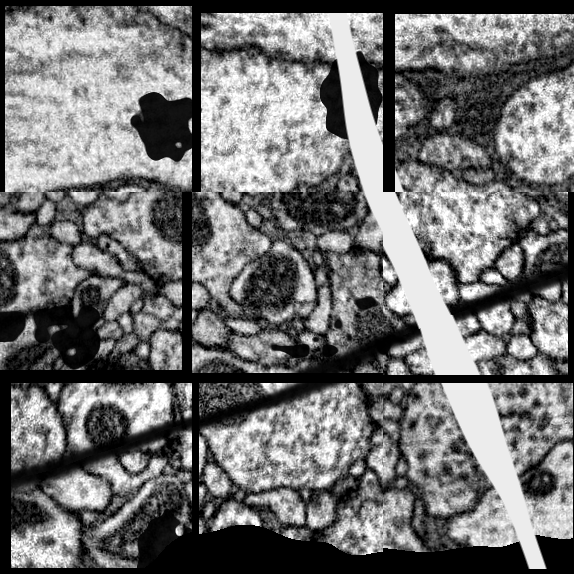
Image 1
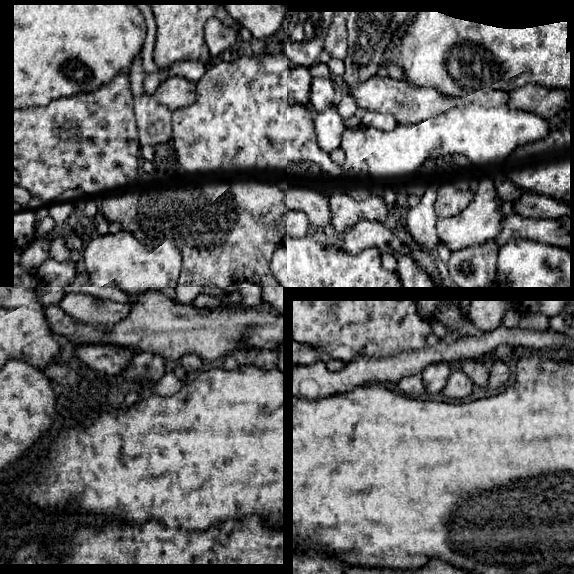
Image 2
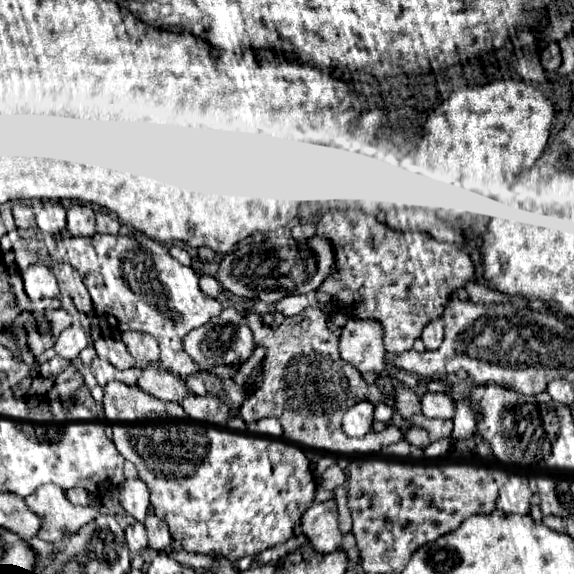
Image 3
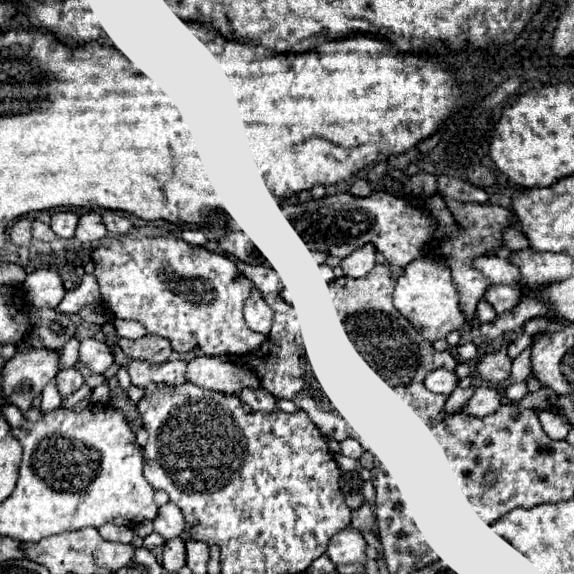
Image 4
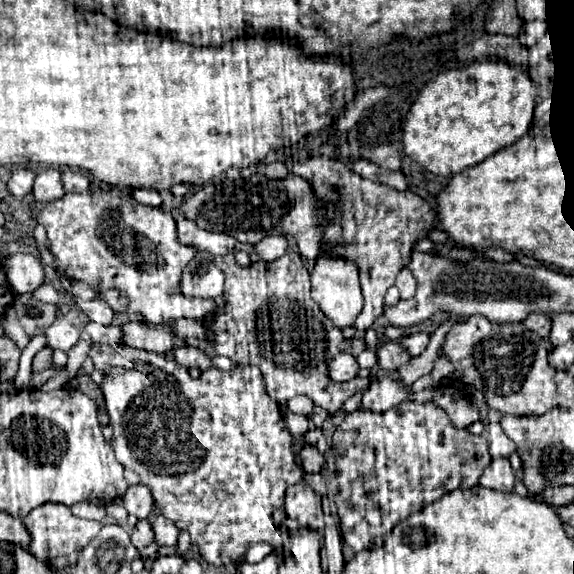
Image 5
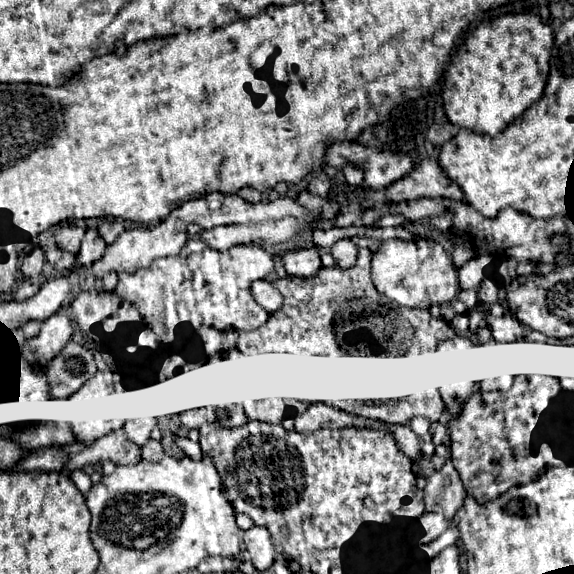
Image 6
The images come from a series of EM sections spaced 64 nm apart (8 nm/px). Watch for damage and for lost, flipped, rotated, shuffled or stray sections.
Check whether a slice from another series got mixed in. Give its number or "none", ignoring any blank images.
none

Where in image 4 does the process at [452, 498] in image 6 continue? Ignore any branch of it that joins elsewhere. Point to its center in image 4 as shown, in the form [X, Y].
[364, 520]

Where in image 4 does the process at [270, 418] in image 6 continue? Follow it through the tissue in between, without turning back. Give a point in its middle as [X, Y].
[209, 372]

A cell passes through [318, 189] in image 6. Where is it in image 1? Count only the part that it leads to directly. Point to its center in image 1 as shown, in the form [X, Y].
[349, 185]

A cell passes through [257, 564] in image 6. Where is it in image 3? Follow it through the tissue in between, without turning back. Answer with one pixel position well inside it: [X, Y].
[134, 497]

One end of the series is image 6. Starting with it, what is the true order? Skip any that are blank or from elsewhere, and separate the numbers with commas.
6, 2, 4, 5, 3, 1

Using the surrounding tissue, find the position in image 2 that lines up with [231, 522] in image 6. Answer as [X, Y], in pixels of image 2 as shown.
[348, 158]

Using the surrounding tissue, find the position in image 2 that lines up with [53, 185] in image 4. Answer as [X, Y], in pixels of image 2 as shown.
[467, 425]

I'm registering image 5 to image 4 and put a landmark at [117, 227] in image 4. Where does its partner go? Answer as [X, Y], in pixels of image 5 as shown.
[71, 186]

